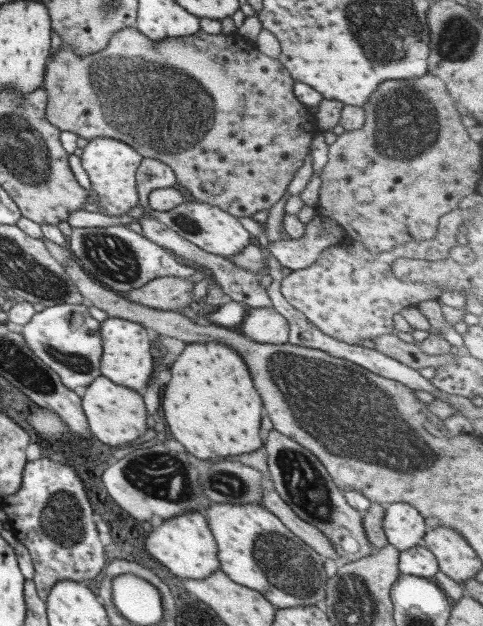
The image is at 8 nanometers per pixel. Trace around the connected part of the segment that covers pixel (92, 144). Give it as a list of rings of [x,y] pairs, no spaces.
[[[92,138],[82,148],[80,163],[90,182],[90,200],[97,202],[100,213],[107,217],[122,216],[137,205],[135,174],[141,160],[131,146],[113,138]]]

